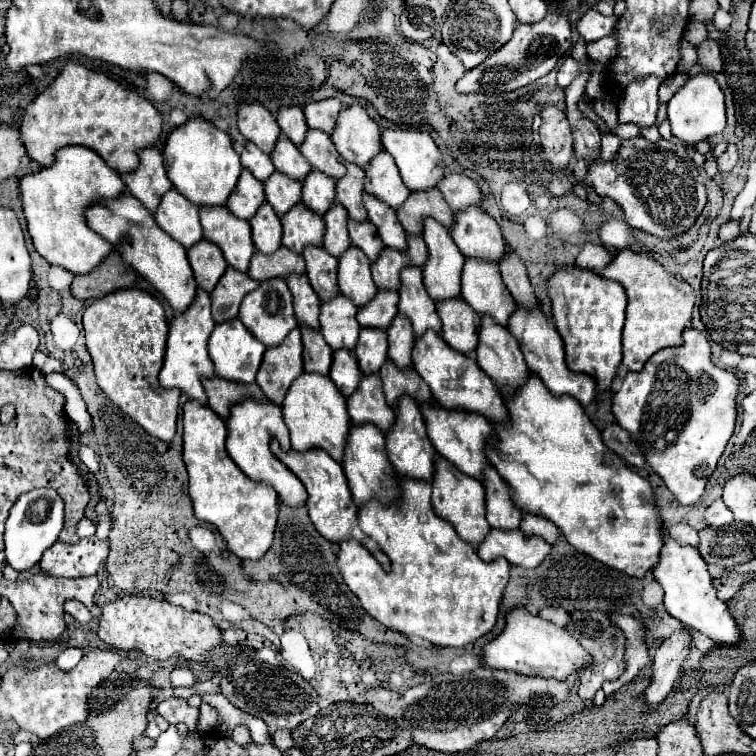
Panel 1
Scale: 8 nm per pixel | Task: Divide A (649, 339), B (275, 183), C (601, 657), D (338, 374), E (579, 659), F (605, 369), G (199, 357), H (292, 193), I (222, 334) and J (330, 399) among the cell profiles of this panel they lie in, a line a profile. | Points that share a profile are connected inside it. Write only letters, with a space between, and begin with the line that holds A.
A
B H
C
D
E
F
G
I
J

